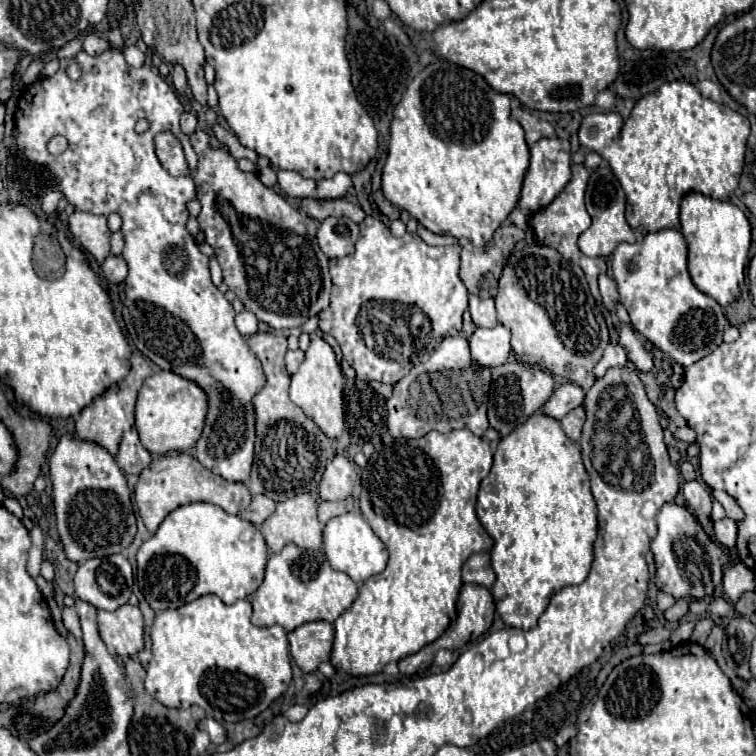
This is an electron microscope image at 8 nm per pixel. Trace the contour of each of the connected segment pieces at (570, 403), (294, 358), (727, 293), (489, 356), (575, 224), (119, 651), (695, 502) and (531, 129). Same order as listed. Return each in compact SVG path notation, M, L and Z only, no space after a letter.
M565 382L565 384L557 386L557 390L551 394L551 400L547 400L547 404L543 404L541 412L555 420L561 420L567 412L581 406L583 398L585 398L585 392L581 386L577 386L573 382Z
M289 350L289 352L287 352L285 362L287 362L287 372L289 372L289 374L295 374L295 372L297 372L299 364L303 362L303 356L305 356L303 350Z
M691 192L681 202L681 232L689 246L689 272L695 286L715 298L723 308L741 296L741 282L745 280L746 265L749 261L749 244L751 244L751 226L747 216L739 206L727 200L713 200L699 192Z
M497 324L495 328L477 328L469 338L471 356L481 366L501 366L507 362L511 346L509 346L511 332Z
M573 164L571 170L573 170L573 178L571 178L569 184L563 188L563 192L561 192L547 208L535 212L535 214L529 218L529 224L531 224L531 228L533 228L533 232L535 232L535 238L537 238L539 244L545 244L545 246L555 248L555 250L561 252L567 260L577 262L577 264L583 268L583 272L585 272L585 276L587 276L587 282L589 282L589 288L591 288L591 294L595 296L595 300L601 300L599 288L597 288L597 276L607 270L607 268L605 268L605 260L603 260L603 258L589 258L589 256L585 256L585 254L579 250L579 246L577 246L579 234L585 232L585 230L589 228L589 224L591 224L591 218L589 218L589 214L587 214L587 210L585 210L585 204L583 204L583 194L585 194L585 186L587 186L589 172L585 170L583 164Z
M125 604L115 612L99 610L99 634L115 656L135 656L143 650L143 614L137 606Z
M691 480L685 482L681 486L683 496L687 500L687 504L691 506L691 510L699 516L699 518L709 518L711 516L711 488L707 488L707 484L703 484L701 480Z
M515 108L513 118L523 126L525 140L527 140L529 146L533 146L541 138L553 138L555 136L555 130L553 130L553 126L549 122L533 116L531 112L527 112L523 108Z

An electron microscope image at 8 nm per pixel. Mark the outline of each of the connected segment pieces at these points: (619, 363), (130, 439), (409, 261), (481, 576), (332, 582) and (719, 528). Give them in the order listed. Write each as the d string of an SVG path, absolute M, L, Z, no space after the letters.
M609 344L607 350L605 350L605 354L603 354L603 358L601 358L599 364L595 364L595 368L593 368L595 378L601 378L609 368L623 368L623 366L625 366L625 360L627 360L627 356L625 356L623 348Z
M131 428L129 432L123 434L121 446L119 446L119 454L117 454L117 464L123 472L127 474L141 474L143 468L147 468L153 460L151 452L147 452L147 448L141 444L137 430Z
M367 216L359 224L355 252L329 262L329 274L333 278L331 304L319 312L319 330L331 334L339 342L343 358L355 368L359 380L395 384L413 366L411 356L417 336L423 336L425 346L437 346L443 338L461 332L461 314L467 310L467 288L459 278L459 252L459 244L429 246L419 238L419 234L407 232L405 236L395 238L381 220Z
M475 552L463 564L463 582L465 584L479 584L491 588L495 582L495 572L489 564L487 552Z
M287 544L281 552L271 554L267 568L265 568L265 580L257 588L255 594L251 594L251 604L253 604L253 616L251 622L255 626L283 626L287 632L295 630L297 626L313 620L327 620L335 622L355 600L357 596L357 584L343 572L337 572L329 566L325 560L323 550L303 550L295 544Z
M731 518L715 520L713 522L713 532L715 532L715 538L723 546L727 546L727 548L735 546L735 540L737 540L737 524L735 524L735 520L731 520Z

